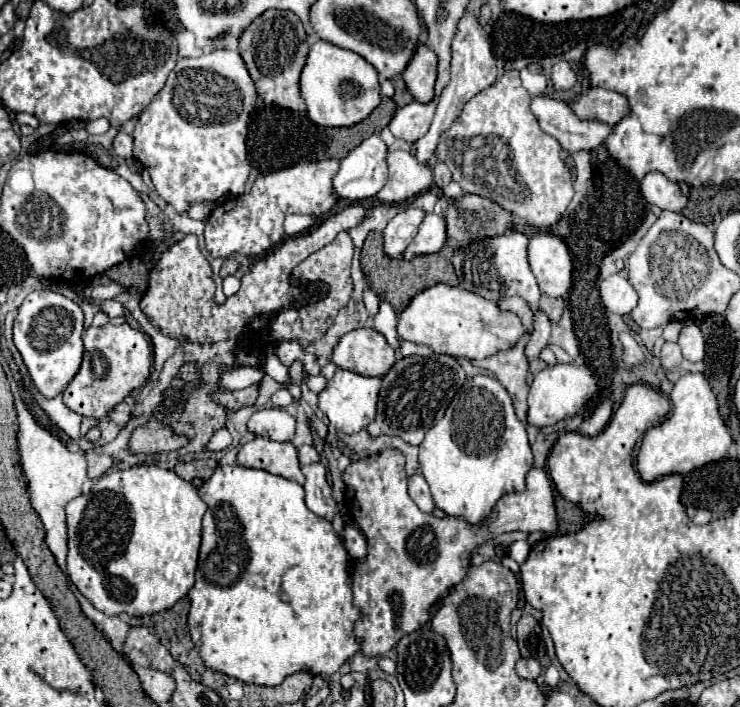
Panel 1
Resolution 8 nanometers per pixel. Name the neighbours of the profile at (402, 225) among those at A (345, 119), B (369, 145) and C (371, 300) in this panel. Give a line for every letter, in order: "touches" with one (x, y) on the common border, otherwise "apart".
A: apart
B: apart
C: apart

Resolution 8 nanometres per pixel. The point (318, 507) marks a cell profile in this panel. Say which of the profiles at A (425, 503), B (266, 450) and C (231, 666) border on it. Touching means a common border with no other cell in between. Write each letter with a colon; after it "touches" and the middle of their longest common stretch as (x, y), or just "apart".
A: apart
B: touches (303, 474)
C: touches (311, 510)

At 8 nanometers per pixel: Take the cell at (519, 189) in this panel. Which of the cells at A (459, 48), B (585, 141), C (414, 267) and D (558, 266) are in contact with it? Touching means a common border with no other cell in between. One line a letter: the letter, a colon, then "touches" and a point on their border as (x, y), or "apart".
A: touches (460, 113)
B: touches (541, 128)
C: apart
D: touches (542, 231)

